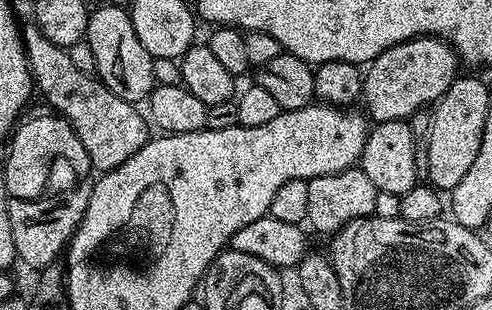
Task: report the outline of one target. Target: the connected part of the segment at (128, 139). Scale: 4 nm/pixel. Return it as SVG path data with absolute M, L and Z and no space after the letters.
M24 27L21 37L38 95L40 92L55 107L52 109L71 123L77 138L81 138L81 146L85 146L85 154L89 154L92 169L100 173L111 172L147 144L149 124L136 105L125 102L125 98L117 98L117 94L113 94L113 90L106 88L95 76L81 74L81 70L73 66L66 48L49 42L39 28Z

